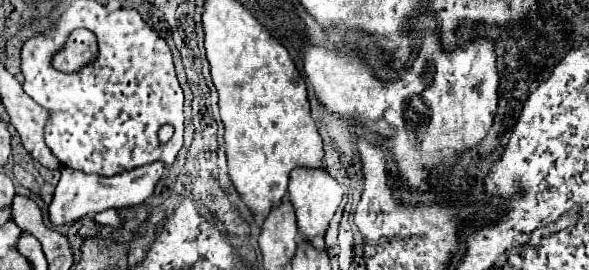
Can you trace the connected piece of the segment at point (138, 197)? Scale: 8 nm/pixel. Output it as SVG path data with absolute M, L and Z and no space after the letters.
M151 163L137 167L133 171L123 171L113 177L103 177L103 175L87 175L83 171L73 171L69 167L61 167L61 179L55 187L53 201L48 206L49 221L55 227L67 225L71 221L77 221L89 213L99 213L105 209L121 209L121 207L131 207L143 203L147 197L151 197L159 177L163 175L165 165Z

